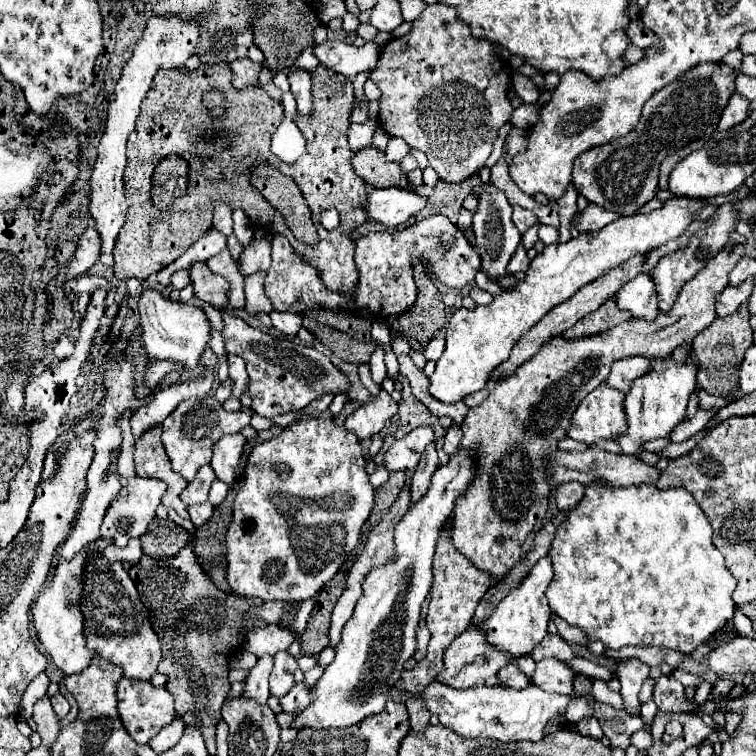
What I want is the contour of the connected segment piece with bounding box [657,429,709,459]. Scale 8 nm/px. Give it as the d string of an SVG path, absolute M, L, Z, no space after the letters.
M705 429L705 431L701 431L701 433L697 433L695 437L691 437L691 439L687 439L687 441L683 441L683 443L669 443L665 449L661 449L659 453L657 453L657 457L665 457L665 459L677 459L677 457L681 457L681 455L685 455L687 451L691 451L705 435L707 435L707 431L709 429Z

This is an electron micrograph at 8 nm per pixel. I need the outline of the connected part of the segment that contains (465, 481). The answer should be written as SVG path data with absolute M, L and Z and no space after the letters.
M459 449L445 465L439 465L431 477L427 495L411 505L395 527L395 555L371 569L363 581L363 595L357 601L353 617L345 623L341 643L335 649L333 663L323 671L313 687L313 701L299 711L291 723L293 729L339 729L383 711L387 691L399 679L405 661L415 653L415 629L421 605L433 583L431 563L435 543L445 519L453 513L457 497L469 487L475 473L475 453Z

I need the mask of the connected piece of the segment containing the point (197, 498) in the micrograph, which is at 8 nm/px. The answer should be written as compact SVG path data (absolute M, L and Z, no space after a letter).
M209 465L201 467L197 477L181 491L181 501L185 505L195 505L195 503L205 503L207 501L207 495L209 495L209 487L211 483L215 481L215 473Z

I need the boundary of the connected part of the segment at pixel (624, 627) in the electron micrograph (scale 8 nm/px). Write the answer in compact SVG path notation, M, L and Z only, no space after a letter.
M593 483L591 487L585 489L583 503L567 515L567 519L557 527L555 537L551 541L549 557L551 557L551 563L555 569L555 577L545 593L549 599L551 611L555 615L559 615L561 619L565 619L569 625L575 625L581 631L585 631L591 641L603 641L605 647L609 647L609 649L619 649L619 647L627 647L627 645L645 645L645 647L655 645L655 647L675 649L681 653L691 653L695 647L703 645L717 629L721 629L725 623L729 623L733 619L733 611L735 611L731 593L735 591L737 583L735 583L735 577L727 571L723 555L713 545L711 533L713 531L711 531L709 519L705 517L705 513L701 511L701 507L693 499L693 495L687 493L685 489L675 487L661 490L653 485L607 487L605 483Z

